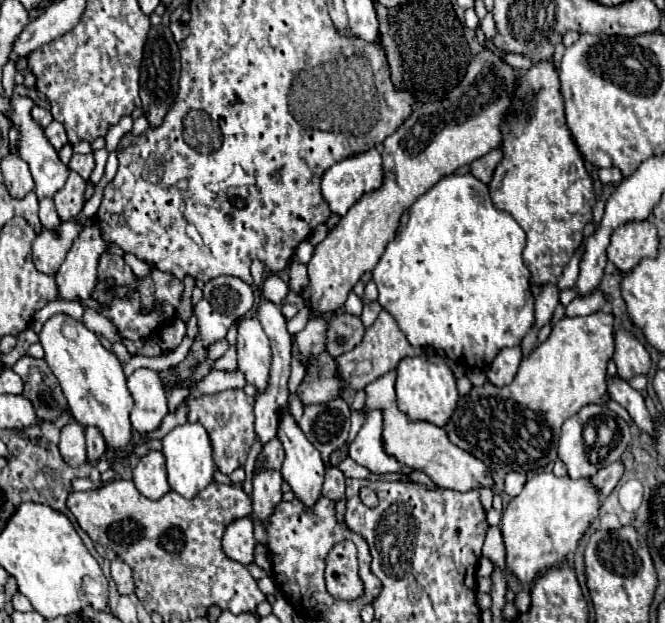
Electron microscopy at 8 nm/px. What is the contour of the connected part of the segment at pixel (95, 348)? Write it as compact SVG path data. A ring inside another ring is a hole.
M54 314L46 320L40 332L40 344L44 348L44 360L58 378L72 416L82 426L100 428L110 448L124 448L132 440L132 426L128 418L132 396L126 388L122 364L116 354L106 350L92 330L68 314Z

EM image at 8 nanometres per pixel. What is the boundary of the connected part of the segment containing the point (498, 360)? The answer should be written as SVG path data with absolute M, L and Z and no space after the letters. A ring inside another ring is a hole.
M520 346L502 348L486 370L488 382L492 382L494 386L510 384L516 376L516 370L518 370L520 362L522 362L522 348Z

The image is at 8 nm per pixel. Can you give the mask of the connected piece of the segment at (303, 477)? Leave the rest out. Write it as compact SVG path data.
M286 410L282 414L278 438L280 438L280 442L284 444L284 450L286 450L286 458L284 458L284 464L282 464L282 470L280 470L282 478L290 484L292 492L304 504L304 508L312 510L314 504L322 498L322 484L324 484L324 462L320 458L320 452L306 440L306 436L302 434L298 424L294 422L294 418Z

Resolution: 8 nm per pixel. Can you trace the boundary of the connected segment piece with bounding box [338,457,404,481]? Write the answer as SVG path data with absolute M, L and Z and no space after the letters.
M346 457L338 467L342 470L346 478L369 479L372 481L395 481L404 478L404 476L394 473L383 475L372 474L366 468L354 462L350 457Z

